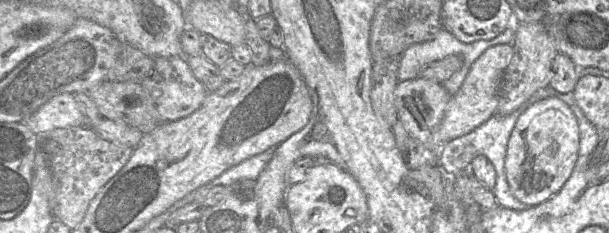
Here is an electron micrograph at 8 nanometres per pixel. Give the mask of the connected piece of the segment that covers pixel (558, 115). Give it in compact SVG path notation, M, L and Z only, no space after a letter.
M555 96L536 101L520 114L508 140L505 172L511 192L528 206L547 201L570 177L578 150L579 126L569 105Z

